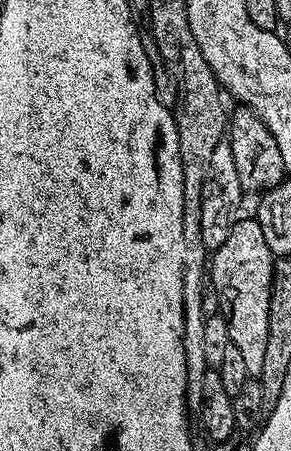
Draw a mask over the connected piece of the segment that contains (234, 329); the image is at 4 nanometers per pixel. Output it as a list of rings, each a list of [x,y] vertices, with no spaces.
[[[241,217],[230,229],[227,239],[223,245],[219,245],[217,251],[211,255],[211,282],[215,285],[218,296],[222,300],[229,302],[227,318],[229,321],[229,332],[231,341],[235,349],[239,349],[240,355],[247,368],[247,373],[251,379],[260,379],[263,373],[263,353],[267,349],[267,321],[269,320],[269,310],[271,309],[271,285],[273,284],[273,264],[275,256],[271,249],[267,247],[266,238],[257,223],[256,218]]]

